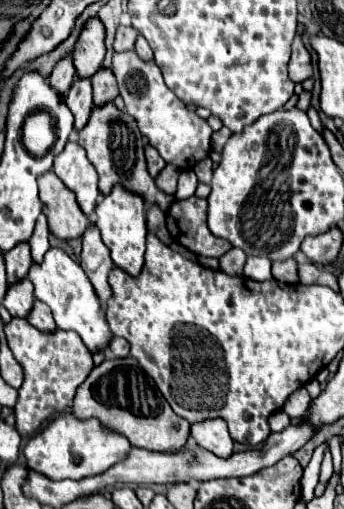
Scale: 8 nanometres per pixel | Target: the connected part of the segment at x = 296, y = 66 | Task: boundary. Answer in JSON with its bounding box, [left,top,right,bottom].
[288,34,312,84]

